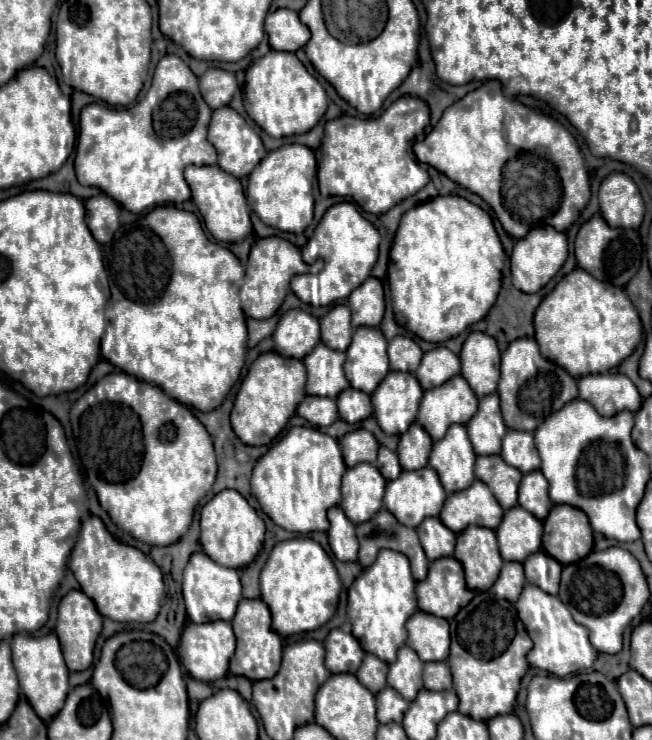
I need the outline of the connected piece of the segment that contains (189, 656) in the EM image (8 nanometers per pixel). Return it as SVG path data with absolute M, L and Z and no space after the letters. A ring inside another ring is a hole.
M224 620L206 622L206 624L188 622L186 628L184 628L184 632L182 632L178 656L180 656L184 668L188 670L188 674L194 680L214 682L218 678L224 678L226 676L230 656L234 654L234 646L236 646L236 640L234 640L234 632L232 632L230 622L224 622Z

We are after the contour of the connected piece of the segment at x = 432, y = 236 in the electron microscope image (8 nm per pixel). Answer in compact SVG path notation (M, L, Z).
M436 196L404 212L394 236L390 258L388 286L394 318L400 326L426 342L450 340L462 334L470 324L482 320L496 302L506 262L492 218L480 206L460 196Z

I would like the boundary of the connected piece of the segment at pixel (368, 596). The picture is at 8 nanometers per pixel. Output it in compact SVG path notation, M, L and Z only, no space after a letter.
M380 552L372 566L368 566L350 586L348 590L348 622L352 626L352 634L360 640L360 646L378 656L380 660L392 664L396 660L396 652L404 646L406 620L416 612L416 580L412 578L410 564L406 556L400 552Z

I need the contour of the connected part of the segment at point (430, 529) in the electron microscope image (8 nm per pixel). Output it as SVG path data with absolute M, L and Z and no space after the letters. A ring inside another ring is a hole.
M438 518L424 520L424 524L420 524L420 528L416 530L420 532L420 542L430 562L444 556L452 556L456 546L456 534L446 528Z

